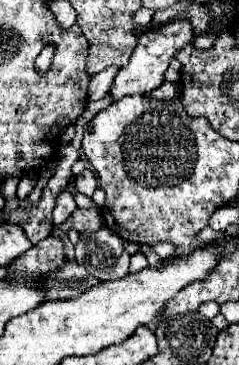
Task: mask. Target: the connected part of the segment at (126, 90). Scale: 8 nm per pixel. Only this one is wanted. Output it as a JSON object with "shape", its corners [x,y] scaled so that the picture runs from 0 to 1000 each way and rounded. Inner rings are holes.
{"shape":[[[787,55],[695,60],[669,77],[636,77],[603,93],[586,93],[577,126],[561,132],[536,181],[502,186],[477,214],[477,236],[460,247],[460,263],[477,274],[502,274],[510,263],[536,263],[536,258],[619,258],[644,241],[661,241],[686,225],[686,197],[711,175],[711,159],[728,159],[736,142],[753,132],[787,126],[803,110],[812,110],[812,88],[803,88],[803,66],[787,66]]]}

